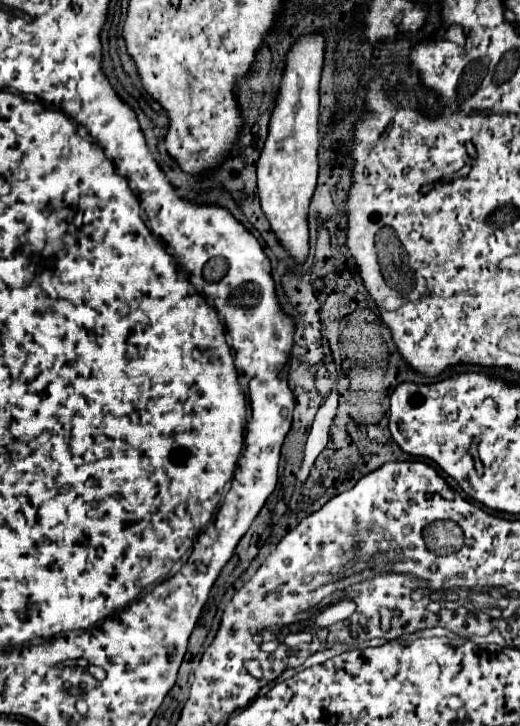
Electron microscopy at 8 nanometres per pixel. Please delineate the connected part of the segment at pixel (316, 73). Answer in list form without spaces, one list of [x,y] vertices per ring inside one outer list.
[[[304,35],[288,53],[270,133],[258,159],[258,197],[264,217],[278,243],[292,255],[296,265],[308,259],[308,207],[318,179],[318,83],[324,59],[322,35]]]

